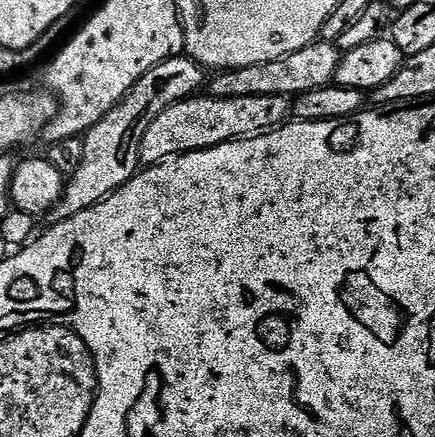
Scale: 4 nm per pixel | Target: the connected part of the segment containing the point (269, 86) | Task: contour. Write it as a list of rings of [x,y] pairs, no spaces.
[[[320,39],[309,47],[301,47],[301,51],[293,51],[281,59],[269,59],[269,63],[253,63],[253,67],[216,72],[212,81],[210,78],[209,93],[210,96],[221,99],[241,99],[249,95],[273,95],[294,99],[301,93],[317,91],[332,84],[337,75],[340,56],[338,44]]]

